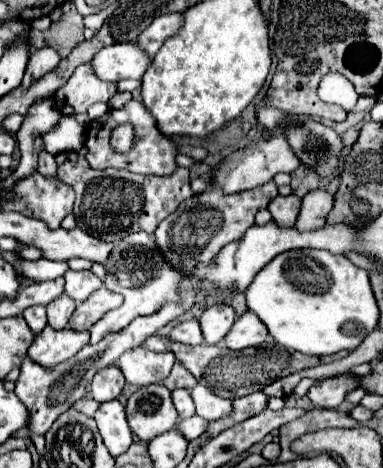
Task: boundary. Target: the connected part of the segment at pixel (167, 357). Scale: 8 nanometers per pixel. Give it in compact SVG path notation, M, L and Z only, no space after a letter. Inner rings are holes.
M132 348L120 356L118 366L126 376L126 382L136 386L160 384L170 374L176 356L172 352L152 352L146 348Z

